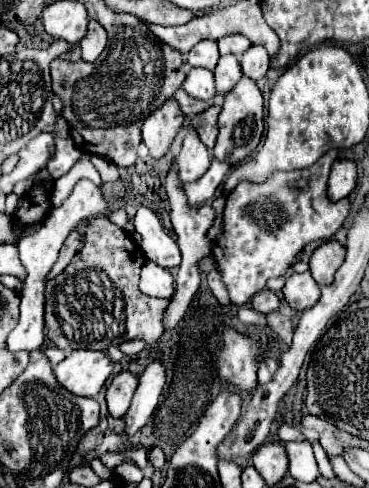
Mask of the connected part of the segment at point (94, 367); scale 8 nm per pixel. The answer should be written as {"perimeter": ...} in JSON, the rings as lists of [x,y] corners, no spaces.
{"perimeter":[[[76,349],[55,369],[57,381],[79,397],[95,397],[113,371],[113,363],[103,351]]]}

